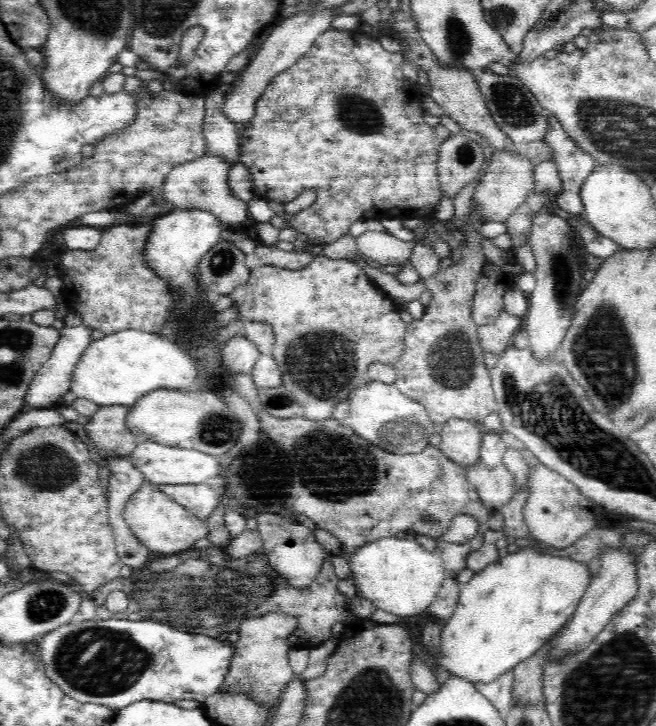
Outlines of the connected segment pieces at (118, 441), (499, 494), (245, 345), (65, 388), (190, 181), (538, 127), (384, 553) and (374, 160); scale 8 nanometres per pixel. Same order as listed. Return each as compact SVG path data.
M110 405L100 407L85 430L96 447L98 462L98 475L102 489L107 493L108 478L111 471L108 469L106 454L113 456L126 456L132 454L140 436L126 428L126 416L131 408L123 405Z
M480 458L475 463L464 466L469 484L483 499L484 505L498 510L506 504L515 494L515 476L507 469L504 463L488 467Z
M243 334L236 335L221 348L221 365L226 372L251 373L261 353Z
M83 324L73 327L64 326L60 329L60 341L56 343L56 347L50 358L48 358L48 361L36 372L31 386L28 386L24 397L25 405L28 409L51 408L62 403L64 394L71 390L69 384L73 368L76 367L77 361L84 354L85 348L92 342L90 336L92 331L90 326L84 326Z
M212 155L176 165L163 182L163 198L178 209L207 210L216 215L226 228L241 230L242 222L248 216L248 205L236 198L228 186L228 171L231 166L232 162Z
M484 68L477 72L478 86L484 95L486 106L496 125L517 145L525 145L534 140L543 140L549 129L548 111L540 106L537 98L514 75L500 75Z
M412 533L405 538L394 535L376 539L357 548L347 557L357 594L371 600L378 610L385 610L399 617L424 612L446 580L447 571L442 559L434 552L424 549Z
M330 28L325 30L313 42L312 48L304 56L293 63L288 70L277 74L264 89L262 96L256 101L255 114L249 120L244 132L240 135L241 156L239 162L248 167L253 180L255 194L260 197L276 202L285 203L294 200L301 192L296 190L330 190L330 192L316 192L317 199L314 201L314 216L316 226L290 226L302 236L302 241L310 241L316 245L336 242L340 237L349 234L350 226L356 220L382 220L383 218L398 218L410 220L410 218L424 218L432 216L434 208L442 200L443 191L440 186L438 159L440 146L443 141L441 131L435 130L428 125L423 116L426 111L421 107L423 93L417 88L411 87L402 75L404 55L402 51L392 53L386 51L378 38L372 37L366 32L352 29L338 30Z

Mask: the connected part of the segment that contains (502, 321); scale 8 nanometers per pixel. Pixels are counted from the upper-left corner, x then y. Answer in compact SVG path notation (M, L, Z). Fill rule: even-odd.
M505 310L498 314L494 324L477 326L479 342L484 354L503 354L514 341L514 334L524 326L522 317L514 316Z

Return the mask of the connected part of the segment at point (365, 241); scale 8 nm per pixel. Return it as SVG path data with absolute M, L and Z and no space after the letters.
M366 231L359 235L356 244L366 260L376 260L376 265L400 265L411 257L416 241L402 241L390 233Z

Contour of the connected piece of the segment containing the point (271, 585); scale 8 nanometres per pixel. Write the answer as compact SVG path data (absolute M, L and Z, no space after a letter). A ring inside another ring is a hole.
M216 546L193 548L133 569L129 577L115 578L88 594L100 618L124 616L106 610L107 596L114 591L126 592L128 598L138 602L138 610L144 618L168 622L178 630L204 634L213 639L218 634L236 633L245 619L280 611L298 619L298 629L287 638L294 650L311 650L321 645L333 637L331 631L336 622L342 620L347 624L355 619L350 613L349 600L338 590L338 576L334 574L330 561L323 562L320 572L307 587L295 587L270 566L266 553L262 551L231 560L222 548Z

